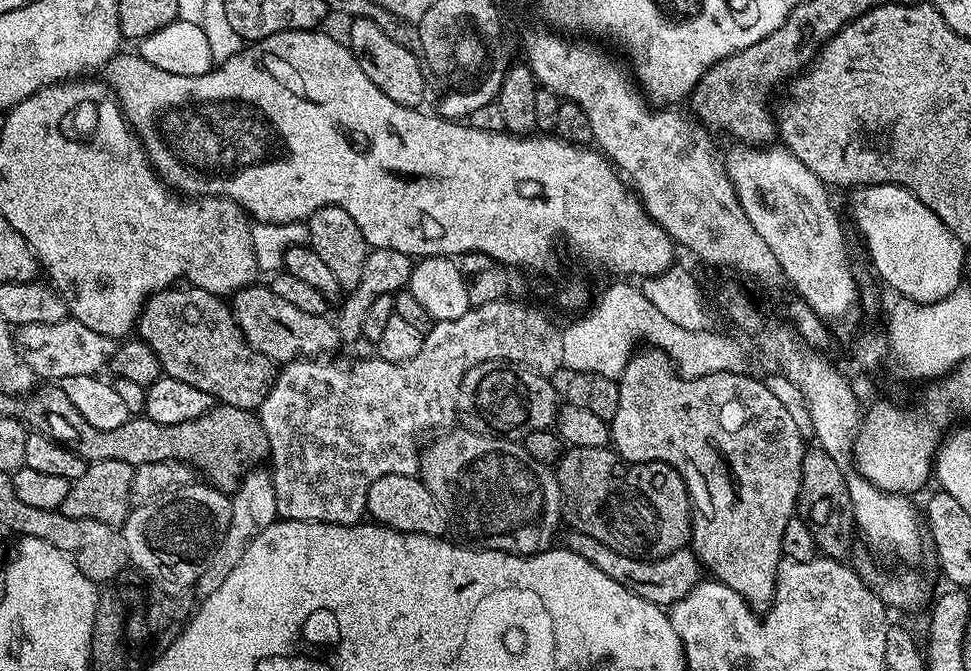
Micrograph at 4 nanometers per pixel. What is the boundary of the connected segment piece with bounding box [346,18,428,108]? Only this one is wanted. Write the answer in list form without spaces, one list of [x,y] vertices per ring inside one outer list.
[[[370,18],[352,20],[349,25],[346,43],[352,49],[358,66],[362,66],[362,74],[366,74],[366,78],[370,78],[370,82],[374,82],[374,86],[386,94],[386,98],[398,102],[398,106],[420,108],[423,105],[424,91],[428,88],[424,81],[426,68],[421,57],[406,46],[393,42]]]

